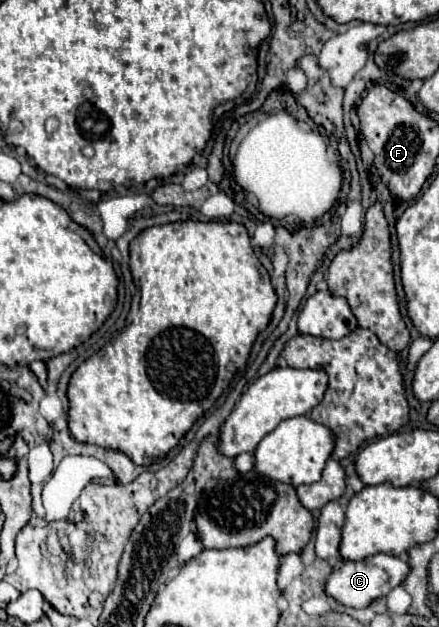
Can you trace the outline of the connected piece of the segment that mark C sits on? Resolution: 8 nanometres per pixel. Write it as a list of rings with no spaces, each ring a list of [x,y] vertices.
[[[376,553],[376,555],[370,555],[362,561],[344,561],[340,563],[340,567],[336,567],[326,585],[324,585],[324,591],[328,597],[336,599],[338,603],[342,605],[348,605],[348,607],[368,607],[374,599],[380,599],[384,597],[390,589],[398,587],[404,577],[408,575],[408,563],[398,559],[398,557],[392,557],[392,555],[386,555],[386,553]]]

